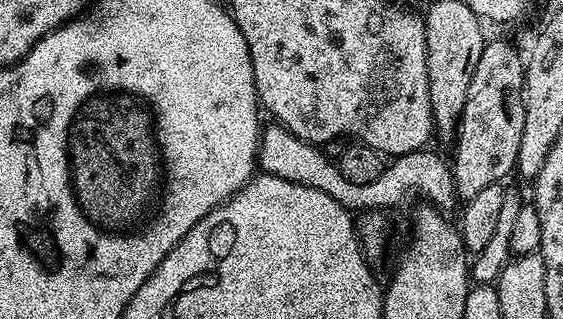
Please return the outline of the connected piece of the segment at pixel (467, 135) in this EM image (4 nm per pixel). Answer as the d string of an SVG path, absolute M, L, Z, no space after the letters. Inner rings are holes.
M486 40L483 55L479 55L479 63L475 63L475 75L471 75L471 87L467 87L467 103L463 103L461 120L455 134L457 150L451 156L453 182L457 188L457 196L462 202L475 199L479 191L504 182L504 177L517 168L520 139L524 133L525 111L525 73L526 62L509 41Z

